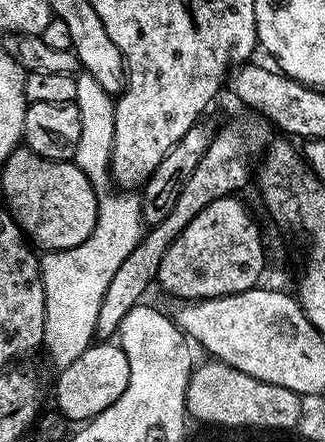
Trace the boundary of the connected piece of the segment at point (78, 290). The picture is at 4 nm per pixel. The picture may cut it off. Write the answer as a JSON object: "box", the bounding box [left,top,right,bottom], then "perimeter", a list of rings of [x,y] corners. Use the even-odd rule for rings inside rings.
{"box":[39,72,143,369],"perimeter":[[[80,72],[76,81],[74,102],[80,113],[80,133],[73,161],[89,179],[96,193],[97,224],[93,226],[87,241],[66,251],[42,254],[39,259],[41,284],[45,290],[43,347],[49,350],[57,369],[71,365],[71,361],[75,361],[75,357],[79,357],[94,342],[93,326],[100,315],[102,318],[111,279],[143,236],[140,202],[132,194],[126,199],[113,199],[117,191],[109,174],[109,157],[113,153],[114,143],[114,100],[89,72]]]}

